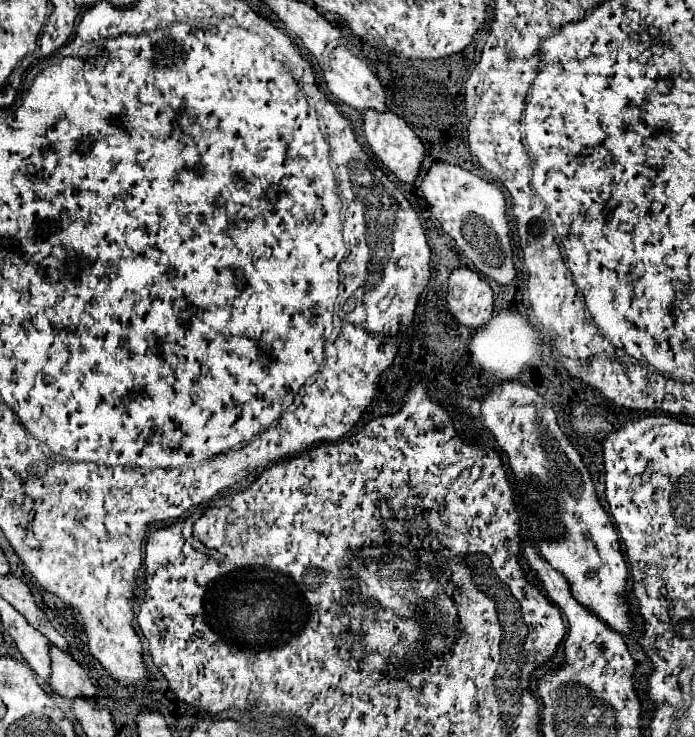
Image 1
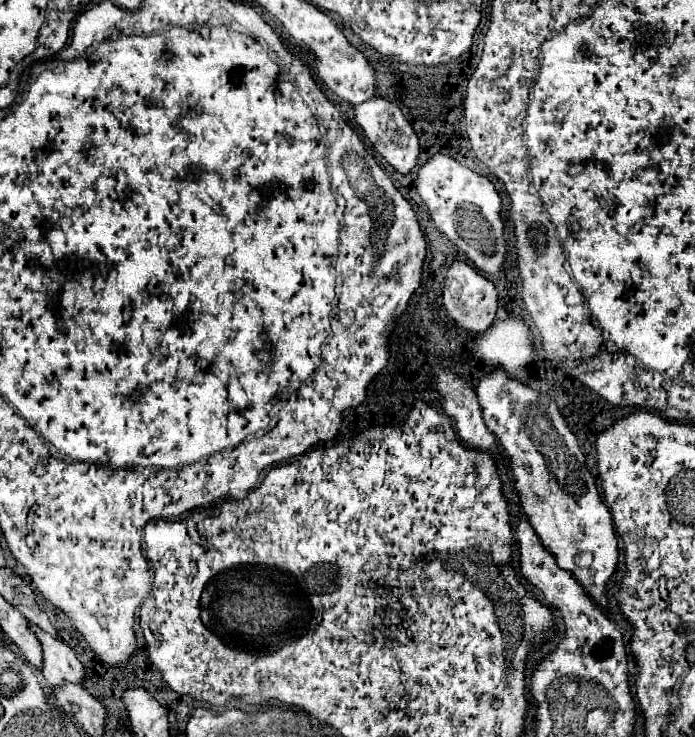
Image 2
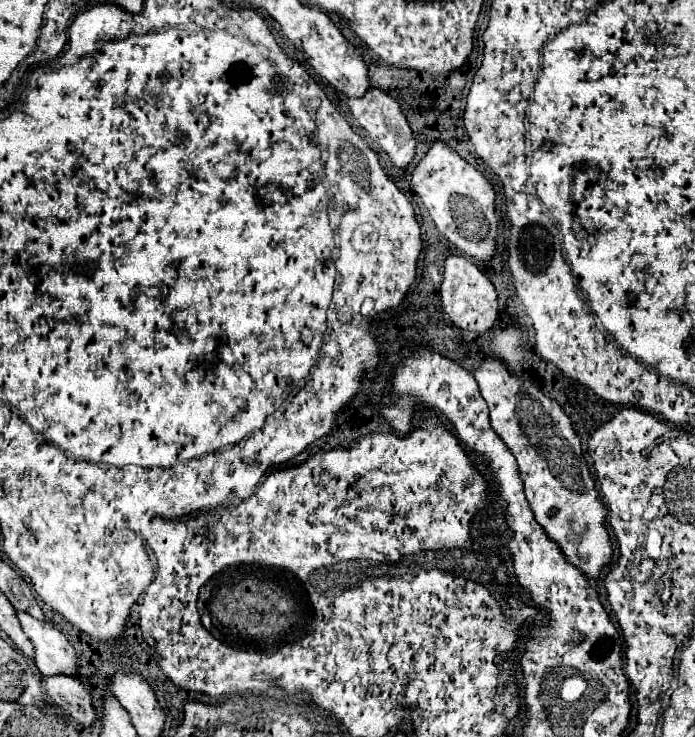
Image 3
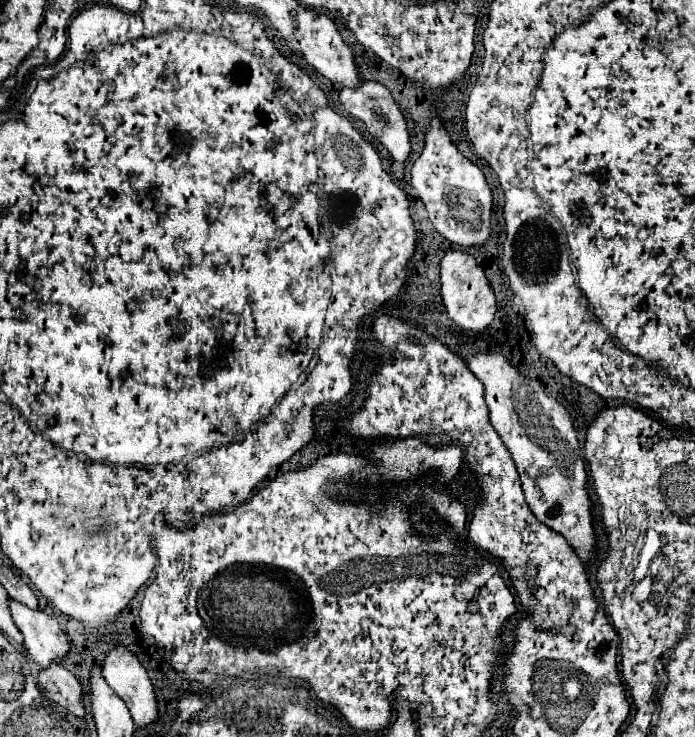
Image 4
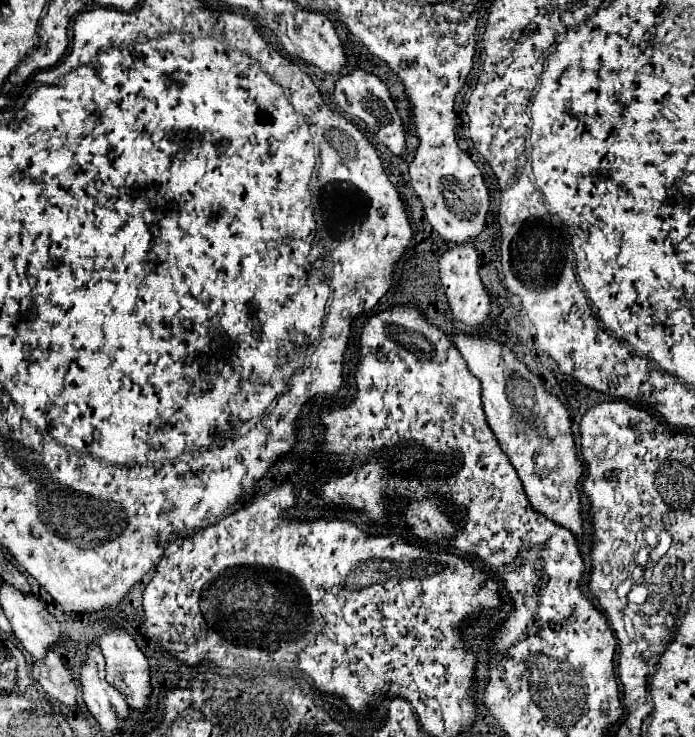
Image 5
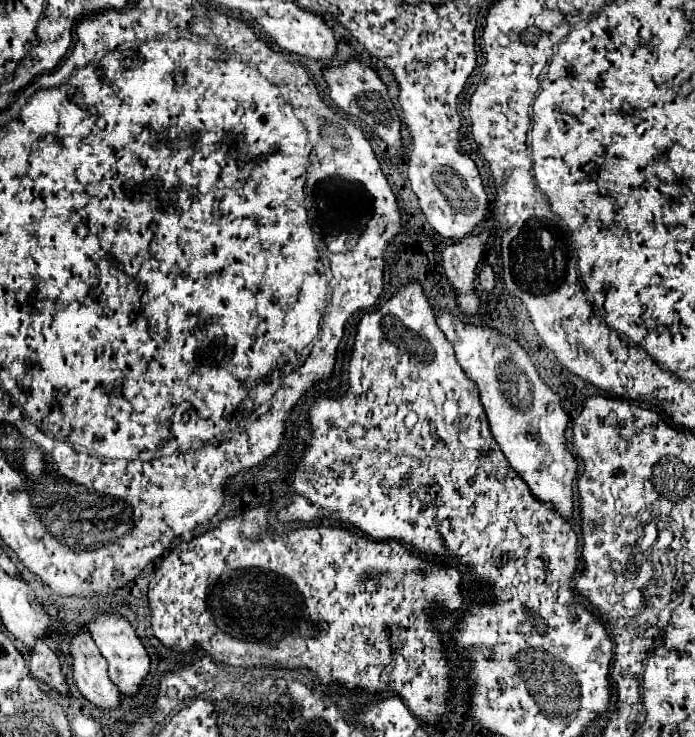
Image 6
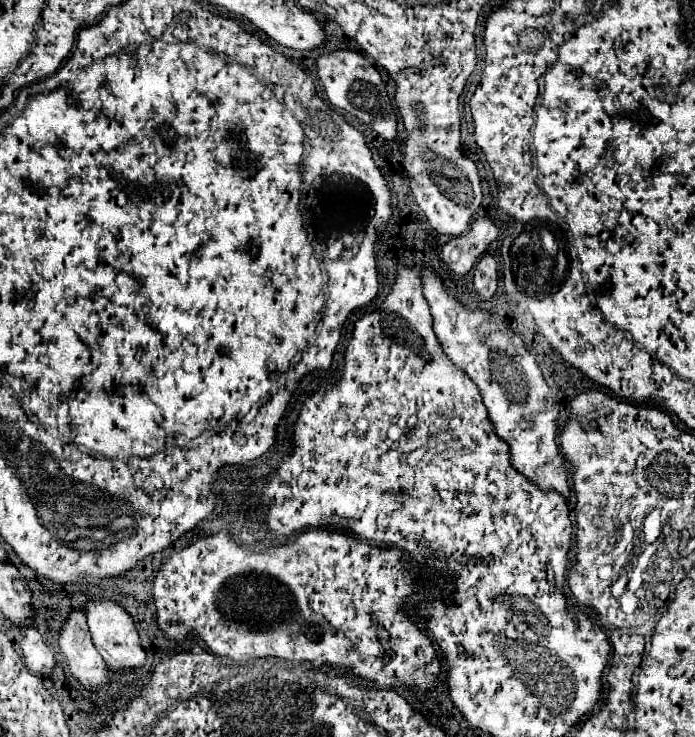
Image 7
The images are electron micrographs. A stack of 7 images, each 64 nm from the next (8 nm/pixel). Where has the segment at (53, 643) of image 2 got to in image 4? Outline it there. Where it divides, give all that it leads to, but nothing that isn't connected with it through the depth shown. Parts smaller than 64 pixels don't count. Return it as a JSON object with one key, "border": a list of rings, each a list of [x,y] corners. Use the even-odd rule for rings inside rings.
{"border":[[[10,600],[10,612],[24,636],[28,654],[40,668],[48,668],[52,662],[62,662],[66,658],[70,642],[54,616],[44,614],[42,610],[32,612],[30,608],[24,608],[24,604],[16,604],[16,600]]]}

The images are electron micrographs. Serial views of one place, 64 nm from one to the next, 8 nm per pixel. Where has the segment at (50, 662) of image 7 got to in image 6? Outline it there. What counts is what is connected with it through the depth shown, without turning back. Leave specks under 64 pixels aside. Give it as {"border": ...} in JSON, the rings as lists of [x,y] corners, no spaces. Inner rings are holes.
{"border":[[[42,640],[36,642],[36,650],[28,656],[28,662],[30,662],[30,672],[34,678],[46,682],[52,690],[56,690],[62,696],[68,694],[68,684],[60,668],[58,654],[46,642]]]}

